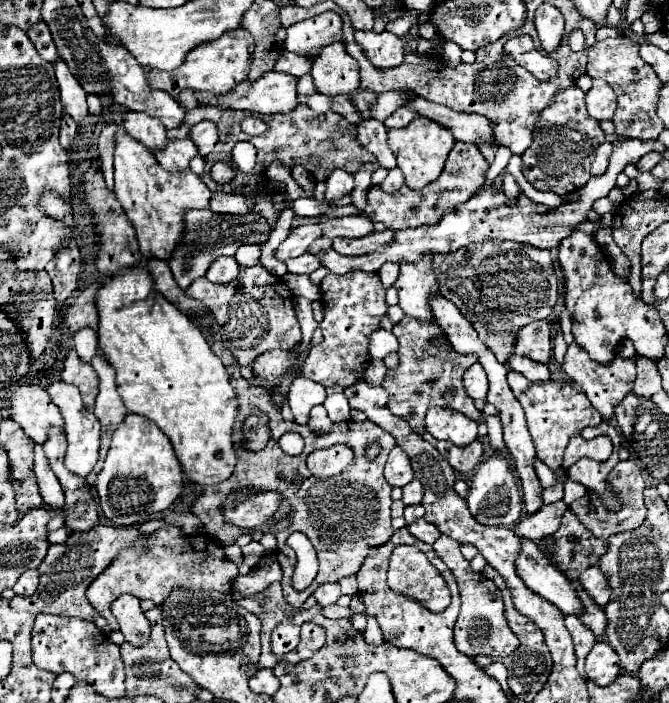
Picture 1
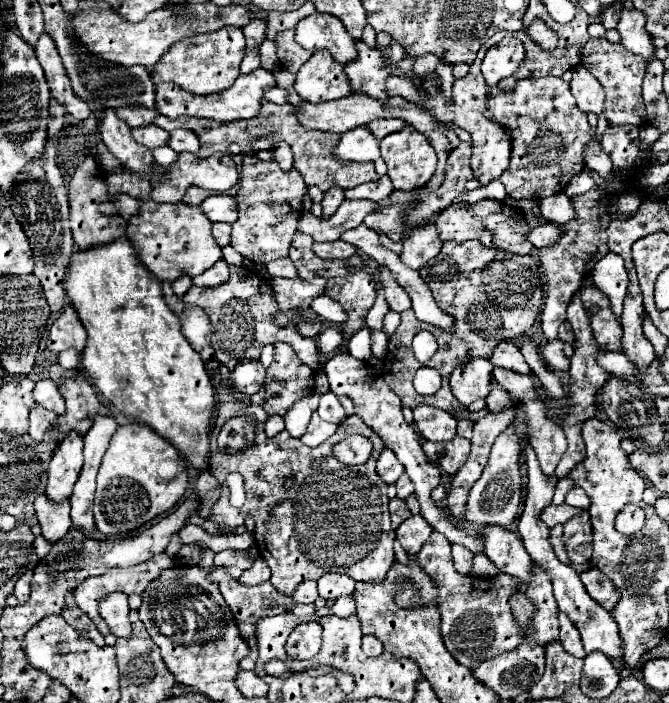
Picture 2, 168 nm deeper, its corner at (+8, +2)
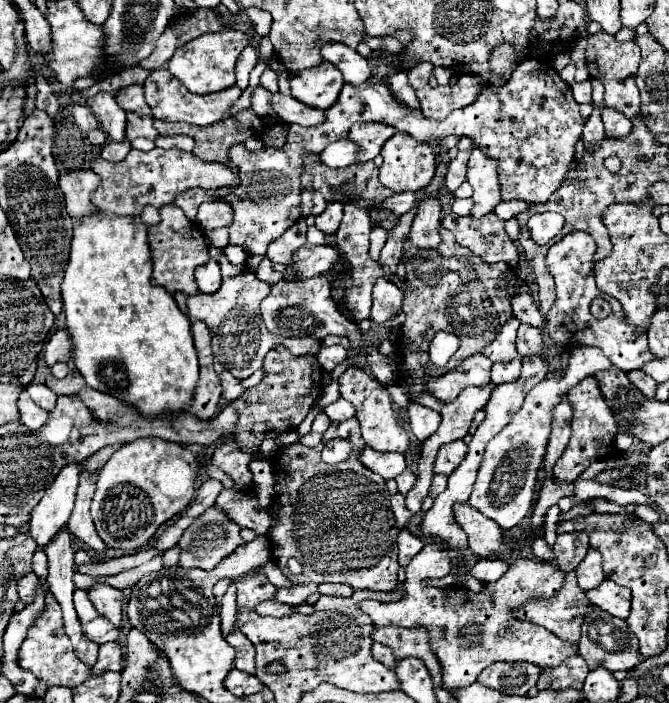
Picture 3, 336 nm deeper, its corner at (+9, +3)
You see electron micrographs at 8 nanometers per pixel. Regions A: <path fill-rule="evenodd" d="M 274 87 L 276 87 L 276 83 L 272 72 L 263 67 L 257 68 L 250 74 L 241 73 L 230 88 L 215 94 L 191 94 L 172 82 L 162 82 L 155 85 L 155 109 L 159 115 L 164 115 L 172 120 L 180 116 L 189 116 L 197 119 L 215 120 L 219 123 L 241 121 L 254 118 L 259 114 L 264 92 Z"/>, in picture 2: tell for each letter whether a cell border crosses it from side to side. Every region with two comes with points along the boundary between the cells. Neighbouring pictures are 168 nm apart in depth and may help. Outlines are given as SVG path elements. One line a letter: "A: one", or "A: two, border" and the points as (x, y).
A: one

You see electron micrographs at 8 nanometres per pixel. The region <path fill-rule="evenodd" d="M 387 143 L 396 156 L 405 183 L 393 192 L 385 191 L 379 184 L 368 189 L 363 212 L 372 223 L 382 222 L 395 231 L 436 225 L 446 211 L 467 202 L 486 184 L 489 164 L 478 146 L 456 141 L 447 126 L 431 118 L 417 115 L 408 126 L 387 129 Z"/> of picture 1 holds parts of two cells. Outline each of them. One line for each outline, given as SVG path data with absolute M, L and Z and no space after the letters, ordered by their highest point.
M417 115L408 126L387 129L387 143L396 156L397 168L400 168L404 175L405 184L412 190L422 190L440 176L456 139L447 126L440 125L431 118Z
M456 141L440 176L422 190L412 190L404 183L399 190L387 192L379 184L372 185L367 192L364 215L370 218L372 223L382 222L387 228L395 231L422 225L436 225L446 211L454 210L460 204L467 202L486 184L489 164L478 149L477 145Z

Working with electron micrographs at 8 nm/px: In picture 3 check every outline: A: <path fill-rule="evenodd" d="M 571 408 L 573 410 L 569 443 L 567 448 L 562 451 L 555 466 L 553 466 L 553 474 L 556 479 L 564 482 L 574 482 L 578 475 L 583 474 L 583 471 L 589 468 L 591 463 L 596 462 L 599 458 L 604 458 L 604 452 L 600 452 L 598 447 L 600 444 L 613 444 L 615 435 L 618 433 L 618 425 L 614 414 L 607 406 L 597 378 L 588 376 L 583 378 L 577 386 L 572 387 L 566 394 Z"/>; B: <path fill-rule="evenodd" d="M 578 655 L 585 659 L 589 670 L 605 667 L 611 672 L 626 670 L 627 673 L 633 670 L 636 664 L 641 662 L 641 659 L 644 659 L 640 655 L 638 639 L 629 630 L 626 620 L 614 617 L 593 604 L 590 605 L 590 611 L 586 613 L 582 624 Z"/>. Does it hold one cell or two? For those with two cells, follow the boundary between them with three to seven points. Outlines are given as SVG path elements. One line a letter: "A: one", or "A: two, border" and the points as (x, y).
A: one
B: one

